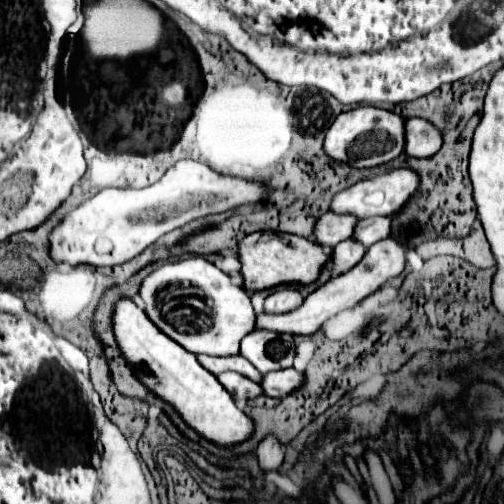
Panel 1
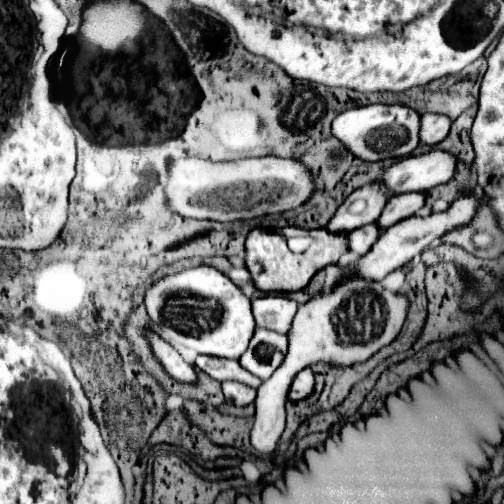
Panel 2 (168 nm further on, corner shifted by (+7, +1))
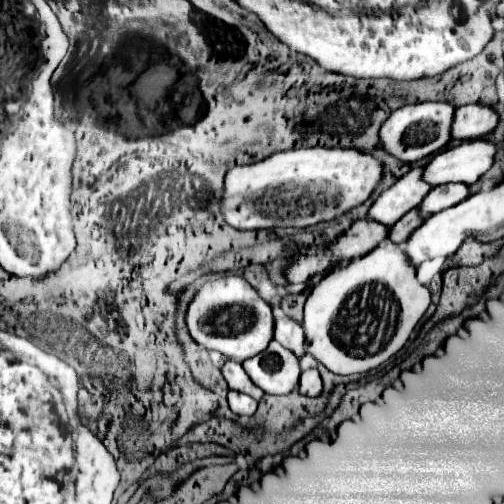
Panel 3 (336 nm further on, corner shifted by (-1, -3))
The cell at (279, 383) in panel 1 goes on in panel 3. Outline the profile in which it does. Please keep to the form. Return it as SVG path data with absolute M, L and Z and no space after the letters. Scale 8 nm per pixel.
M316 368L302 372L302 376L300 376L300 394L308 396L308 398L314 398L314 396L322 394L322 380L320 380L320 374L318 374Z

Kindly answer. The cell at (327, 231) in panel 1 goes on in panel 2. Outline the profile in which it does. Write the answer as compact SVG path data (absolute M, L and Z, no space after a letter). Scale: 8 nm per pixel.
M374 182L362 186L356 192L352 192L352 196L344 200L344 204L340 204L336 216L332 216L332 220L326 224L326 230L332 234L342 234L372 224L380 216L386 200L388 196L384 194L380 184Z

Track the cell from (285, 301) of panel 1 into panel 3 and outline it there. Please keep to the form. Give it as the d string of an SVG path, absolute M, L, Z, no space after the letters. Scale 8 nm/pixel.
M276 312L274 316L276 320L276 328L274 328L274 338L288 350L292 350L298 358L302 358L306 354L306 338L304 338L304 332L302 332L302 326L284 316L282 312Z

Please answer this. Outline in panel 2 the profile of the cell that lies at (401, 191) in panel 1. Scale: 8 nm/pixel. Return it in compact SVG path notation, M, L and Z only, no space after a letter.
M430 150L420 156L408 156L396 160L382 172L378 182L390 196L404 192L426 192L452 178L456 168L456 156L442 150Z

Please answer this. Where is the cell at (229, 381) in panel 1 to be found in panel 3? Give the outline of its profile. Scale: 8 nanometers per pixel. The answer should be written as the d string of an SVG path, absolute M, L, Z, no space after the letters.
M230 390L228 392L228 404L230 404L230 410L242 418L248 418L256 412L258 408L258 402L246 394L240 394L240 392L234 392Z

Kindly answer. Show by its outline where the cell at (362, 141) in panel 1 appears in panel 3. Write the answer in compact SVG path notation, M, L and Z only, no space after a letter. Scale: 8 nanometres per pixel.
M444 100L402 106L394 110L380 128L382 146L386 148L386 152L394 154L404 162L416 162L420 158L426 158L428 154L442 150L452 140L452 112L456 112L456 106Z

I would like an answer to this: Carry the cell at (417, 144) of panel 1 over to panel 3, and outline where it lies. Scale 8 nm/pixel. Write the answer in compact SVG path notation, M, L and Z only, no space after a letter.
M466 104L456 110L452 136L458 140L472 140L490 134L500 122L500 116L492 106Z

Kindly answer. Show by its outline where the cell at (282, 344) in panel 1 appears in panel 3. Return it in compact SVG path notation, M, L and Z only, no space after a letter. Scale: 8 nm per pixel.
M272 340L258 356L248 358L244 362L244 370L258 388L272 396L290 394L302 372L298 358L276 340Z

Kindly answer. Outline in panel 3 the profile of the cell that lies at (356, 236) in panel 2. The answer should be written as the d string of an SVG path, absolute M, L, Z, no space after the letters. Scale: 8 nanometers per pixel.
M410 210L406 216L402 216L392 228L390 228L390 240L400 244L400 242L406 242L408 236L418 228L418 224L422 224L426 220L426 216L420 216L420 212Z

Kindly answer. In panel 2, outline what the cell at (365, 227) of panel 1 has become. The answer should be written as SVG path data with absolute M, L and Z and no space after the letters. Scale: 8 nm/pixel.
M408 192L408 194L392 196L384 206L384 212L376 220L376 226L386 230L388 226L416 214L422 206L424 206L424 192Z

